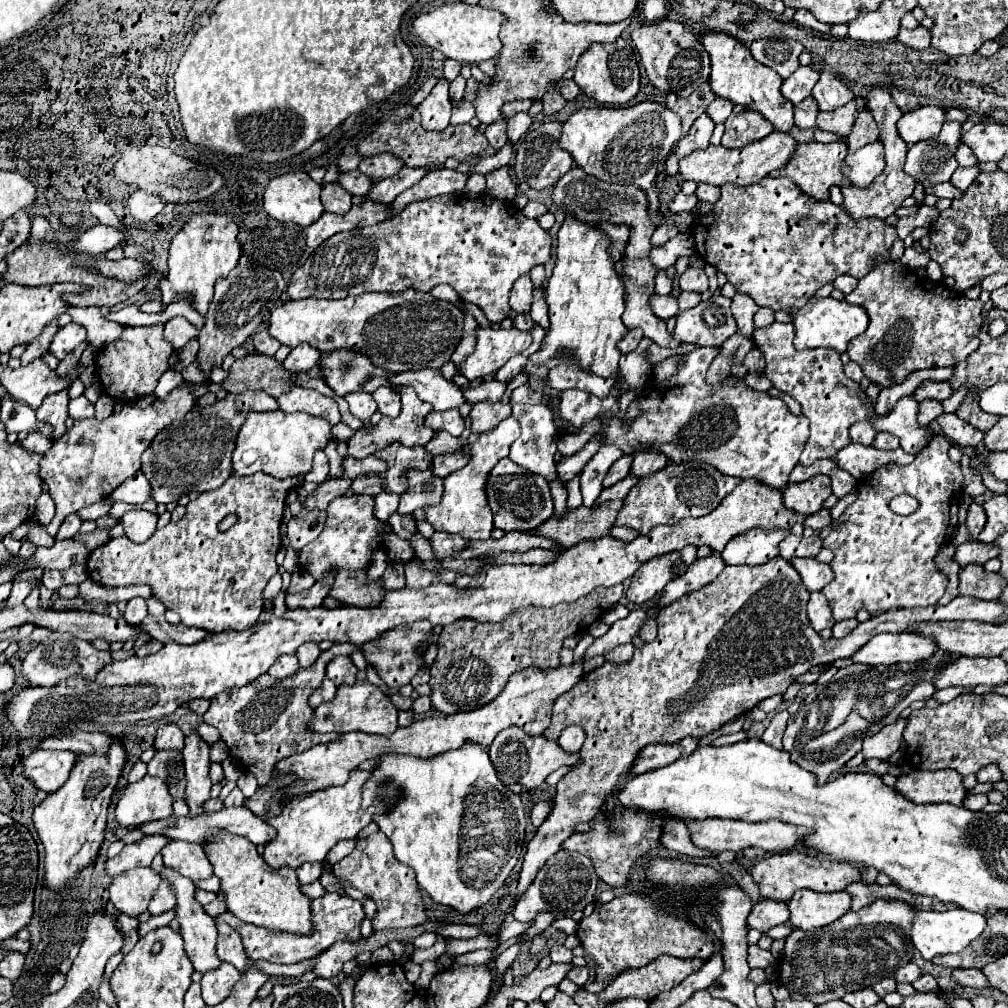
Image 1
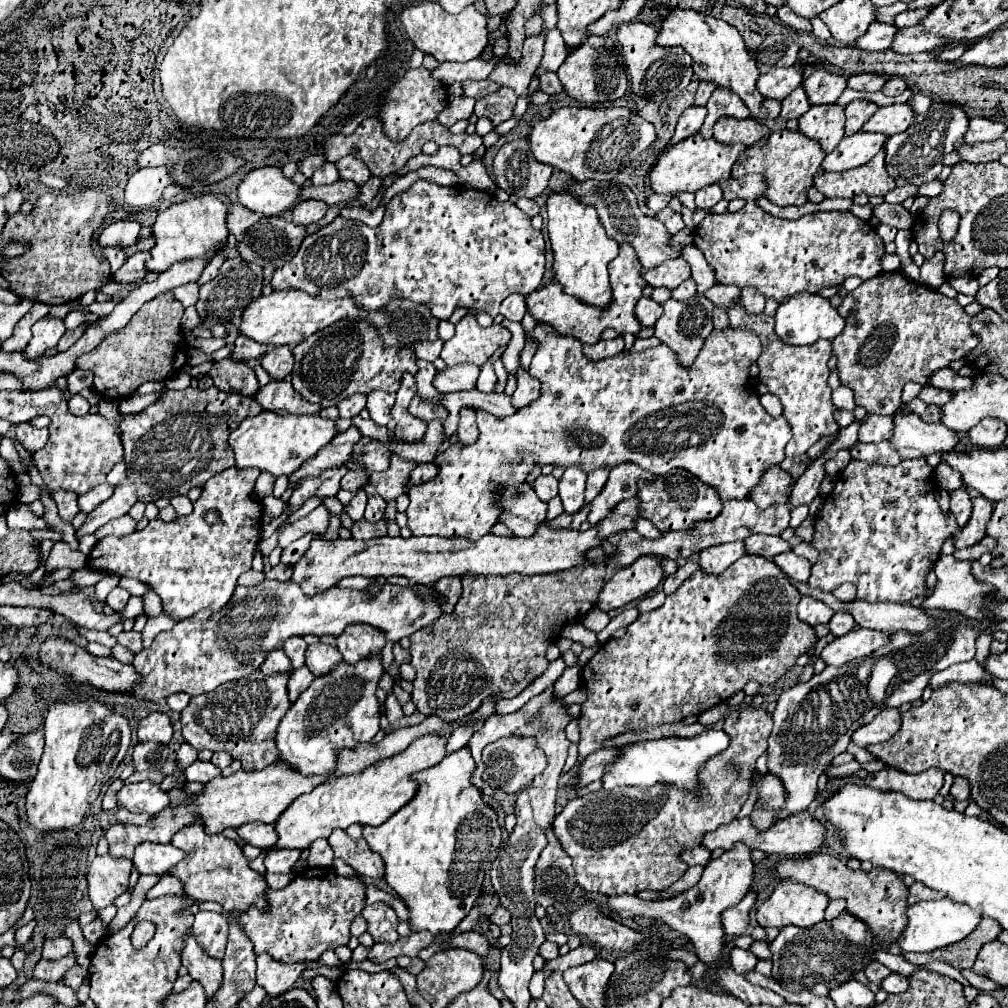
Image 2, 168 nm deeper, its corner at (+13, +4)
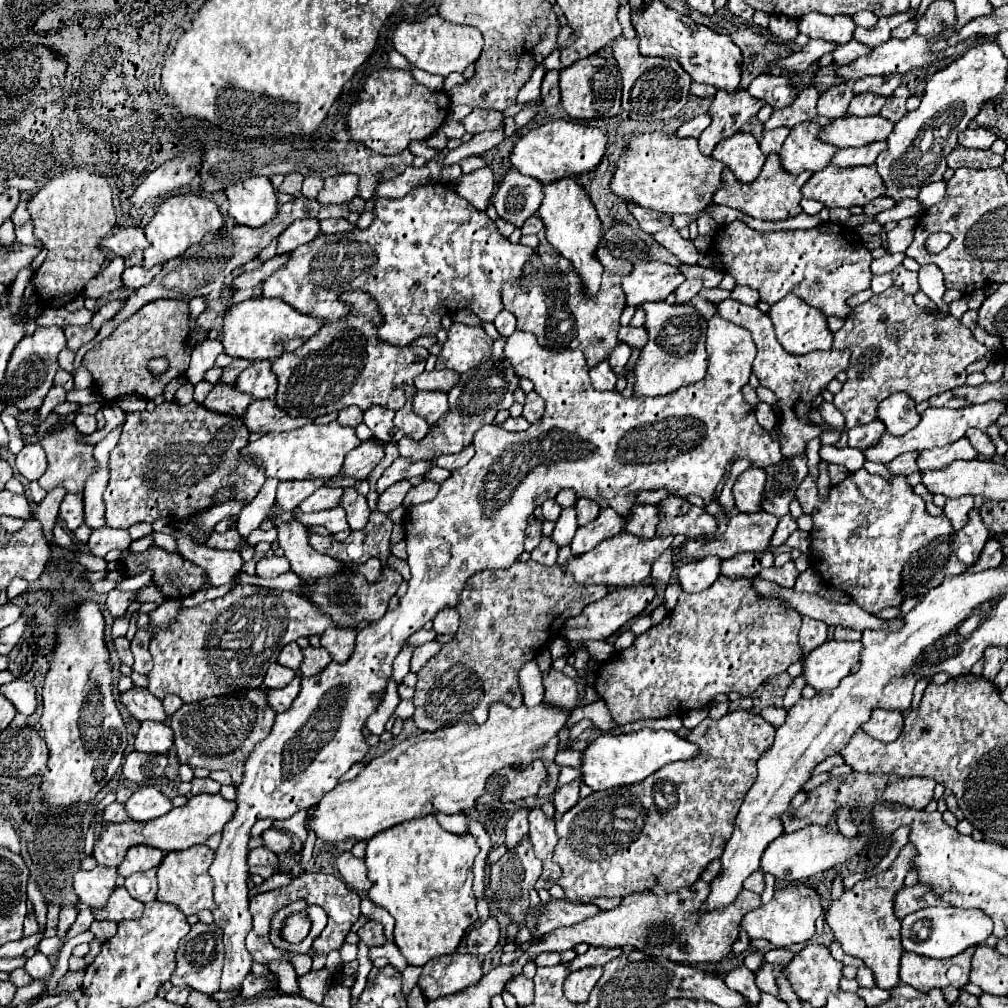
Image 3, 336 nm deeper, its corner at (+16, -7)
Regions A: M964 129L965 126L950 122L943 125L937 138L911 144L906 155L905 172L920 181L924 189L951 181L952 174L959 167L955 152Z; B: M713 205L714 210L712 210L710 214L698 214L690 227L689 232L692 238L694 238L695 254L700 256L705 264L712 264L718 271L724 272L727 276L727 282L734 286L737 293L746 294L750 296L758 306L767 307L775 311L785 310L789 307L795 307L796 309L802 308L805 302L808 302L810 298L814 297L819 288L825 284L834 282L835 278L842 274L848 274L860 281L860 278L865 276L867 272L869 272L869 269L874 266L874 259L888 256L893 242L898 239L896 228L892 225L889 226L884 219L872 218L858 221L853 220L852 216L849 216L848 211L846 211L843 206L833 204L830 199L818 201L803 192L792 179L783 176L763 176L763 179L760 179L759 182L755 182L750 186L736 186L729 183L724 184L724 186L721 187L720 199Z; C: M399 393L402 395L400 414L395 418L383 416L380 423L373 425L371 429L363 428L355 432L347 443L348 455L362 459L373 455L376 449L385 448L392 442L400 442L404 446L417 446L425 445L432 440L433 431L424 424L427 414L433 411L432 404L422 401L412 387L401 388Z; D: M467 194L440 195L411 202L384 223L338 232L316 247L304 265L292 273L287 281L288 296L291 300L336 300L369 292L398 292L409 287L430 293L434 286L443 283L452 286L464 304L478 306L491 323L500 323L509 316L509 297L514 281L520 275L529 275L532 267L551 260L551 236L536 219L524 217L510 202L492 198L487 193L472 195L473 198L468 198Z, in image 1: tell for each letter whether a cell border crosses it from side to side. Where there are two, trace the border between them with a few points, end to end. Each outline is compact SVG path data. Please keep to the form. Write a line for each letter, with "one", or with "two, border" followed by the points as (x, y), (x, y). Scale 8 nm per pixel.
A: one
B: one
C: one
D: one

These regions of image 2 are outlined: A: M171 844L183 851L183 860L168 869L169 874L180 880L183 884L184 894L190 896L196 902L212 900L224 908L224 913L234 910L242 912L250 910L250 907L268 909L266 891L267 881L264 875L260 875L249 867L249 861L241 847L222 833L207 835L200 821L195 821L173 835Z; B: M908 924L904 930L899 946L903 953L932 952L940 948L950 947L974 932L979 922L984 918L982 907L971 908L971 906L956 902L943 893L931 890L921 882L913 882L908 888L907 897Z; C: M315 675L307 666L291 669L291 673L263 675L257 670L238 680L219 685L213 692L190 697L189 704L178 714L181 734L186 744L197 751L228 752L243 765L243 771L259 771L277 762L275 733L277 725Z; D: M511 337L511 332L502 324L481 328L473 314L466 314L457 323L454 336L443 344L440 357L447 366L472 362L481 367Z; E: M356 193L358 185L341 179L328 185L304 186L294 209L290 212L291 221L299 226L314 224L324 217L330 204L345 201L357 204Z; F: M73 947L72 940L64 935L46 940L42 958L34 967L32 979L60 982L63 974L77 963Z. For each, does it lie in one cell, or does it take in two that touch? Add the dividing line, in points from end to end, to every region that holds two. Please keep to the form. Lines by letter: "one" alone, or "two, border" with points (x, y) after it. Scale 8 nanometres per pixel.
A: one
B: two, border (943, 897), (917, 901), (908, 906)
C: two, border (290, 673), (287, 676), (286, 691), (288, 698), (292, 702)
D: one
E: two, border (297, 203), (304, 199), (318, 199), (327, 205)
F: two, border (72, 951), (55, 960), (42, 958)

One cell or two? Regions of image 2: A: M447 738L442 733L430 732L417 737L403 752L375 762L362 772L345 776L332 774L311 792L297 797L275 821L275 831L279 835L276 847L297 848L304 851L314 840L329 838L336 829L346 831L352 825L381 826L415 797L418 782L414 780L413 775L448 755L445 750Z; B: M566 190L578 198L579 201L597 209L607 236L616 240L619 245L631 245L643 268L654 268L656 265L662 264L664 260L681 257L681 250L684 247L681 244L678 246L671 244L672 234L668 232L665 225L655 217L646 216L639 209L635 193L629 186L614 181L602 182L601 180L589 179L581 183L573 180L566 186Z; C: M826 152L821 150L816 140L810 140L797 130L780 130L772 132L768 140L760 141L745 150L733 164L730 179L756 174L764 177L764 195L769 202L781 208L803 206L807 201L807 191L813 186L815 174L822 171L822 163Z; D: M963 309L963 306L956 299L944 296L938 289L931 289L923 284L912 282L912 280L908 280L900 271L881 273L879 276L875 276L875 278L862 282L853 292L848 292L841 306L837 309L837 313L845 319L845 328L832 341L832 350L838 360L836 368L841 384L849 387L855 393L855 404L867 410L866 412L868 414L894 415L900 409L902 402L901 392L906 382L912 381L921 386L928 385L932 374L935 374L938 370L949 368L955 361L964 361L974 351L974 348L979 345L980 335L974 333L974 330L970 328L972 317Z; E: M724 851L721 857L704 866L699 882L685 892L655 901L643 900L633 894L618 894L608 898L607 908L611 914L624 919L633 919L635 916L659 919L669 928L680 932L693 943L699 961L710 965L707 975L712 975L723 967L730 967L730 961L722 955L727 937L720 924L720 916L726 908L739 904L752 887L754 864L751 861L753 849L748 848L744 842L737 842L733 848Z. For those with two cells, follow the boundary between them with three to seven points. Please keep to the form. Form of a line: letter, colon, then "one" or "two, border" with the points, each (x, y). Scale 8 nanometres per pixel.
A: one
B: one
C: one
D: one
E: one

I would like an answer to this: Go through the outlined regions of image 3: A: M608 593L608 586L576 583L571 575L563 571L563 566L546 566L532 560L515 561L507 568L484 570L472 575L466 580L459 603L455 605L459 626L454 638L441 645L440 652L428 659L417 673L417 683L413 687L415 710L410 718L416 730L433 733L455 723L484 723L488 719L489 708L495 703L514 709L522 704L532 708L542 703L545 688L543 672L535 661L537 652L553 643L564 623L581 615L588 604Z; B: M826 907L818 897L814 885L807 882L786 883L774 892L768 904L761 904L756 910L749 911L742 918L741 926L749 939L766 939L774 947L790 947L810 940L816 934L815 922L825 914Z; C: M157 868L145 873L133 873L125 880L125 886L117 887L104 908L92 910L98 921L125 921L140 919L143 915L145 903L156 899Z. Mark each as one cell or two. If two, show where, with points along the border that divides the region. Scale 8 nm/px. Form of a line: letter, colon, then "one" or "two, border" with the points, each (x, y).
A: two, border (534, 660), (530, 660), (518, 673), (523, 703)
B: one
C: two, border (125, 885), (127, 891), (144, 904)

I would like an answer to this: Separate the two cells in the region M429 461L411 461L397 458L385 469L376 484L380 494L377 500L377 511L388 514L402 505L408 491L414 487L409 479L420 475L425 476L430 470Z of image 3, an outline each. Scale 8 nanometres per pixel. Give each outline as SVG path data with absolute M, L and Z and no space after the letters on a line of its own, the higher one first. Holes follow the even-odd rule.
M397 458L396 461L385 469L376 484L377 493L381 494L399 481L411 479L420 475L425 476L430 470L429 461L411 461L405 458Z
M408 480L399 481L399 483L388 487L388 489L378 497L377 511L388 514L389 511L400 507L400 505L403 504L402 501L404 501L404 497L406 497L408 491L413 487L414 485Z

